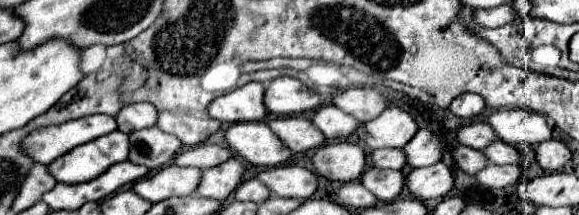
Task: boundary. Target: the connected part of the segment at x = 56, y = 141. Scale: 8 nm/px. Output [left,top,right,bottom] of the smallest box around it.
[21,114,117,164]

